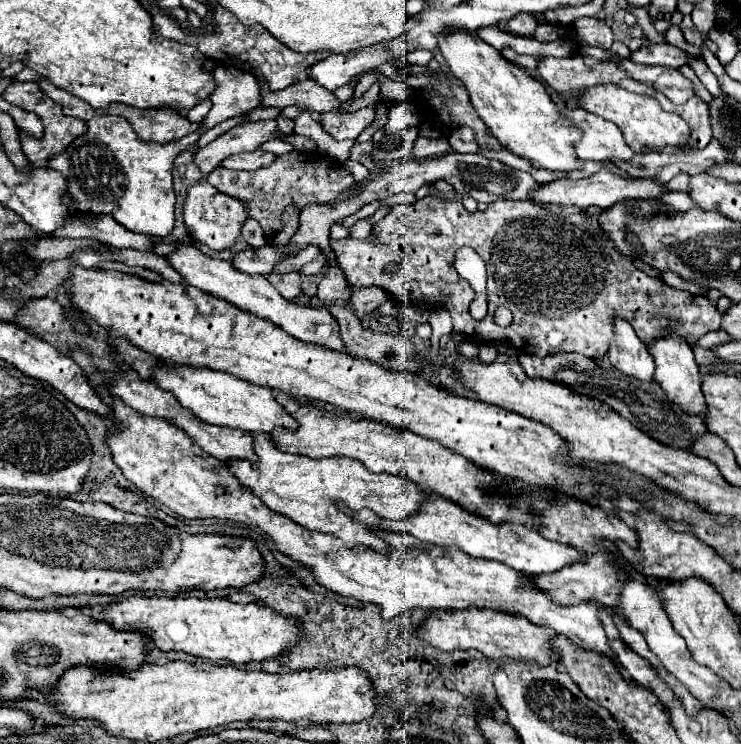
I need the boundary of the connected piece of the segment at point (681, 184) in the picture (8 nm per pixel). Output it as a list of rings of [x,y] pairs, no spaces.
[[[679,174],[675,176],[669,184],[665,184],[667,190],[681,190],[681,192],[687,192],[689,190],[689,176],[687,174]]]

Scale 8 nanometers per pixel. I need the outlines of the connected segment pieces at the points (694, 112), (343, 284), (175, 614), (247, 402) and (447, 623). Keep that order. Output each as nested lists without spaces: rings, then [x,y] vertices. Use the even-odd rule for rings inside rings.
[[[693,96],[683,104],[683,118],[691,126],[691,146],[705,148],[711,140],[711,120],[709,120],[709,106]]]
[[[334,262],[329,266],[328,272],[318,286],[317,297],[322,302],[342,300],[350,303],[350,294],[347,288],[347,281],[343,272],[337,265],[338,264]]]
[[[129,596],[117,604],[107,606],[101,614],[97,614],[99,620],[105,620],[113,624],[117,630],[137,630],[149,638],[155,640],[155,646],[159,650],[181,650],[193,656],[205,656],[211,660],[229,660],[233,664],[247,664],[247,662],[263,662],[277,658],[279,654],[287,652],[287,648],[293,648],[299,642],[299,624],[295,626],[295,620],[283,620],[277,612],[271,612],[271,608],[263,608],[263,604],[237,604],[227,598],[193,598],[193,596],[179,596],[179,598],[141,598],[141,596]]]
[[[165,366],[153,372],[153,380],[157,382],[159,388],[173,392],[175,398],[185,408],[189,408],[199,420],[207,424],[241,428],[241,430],[261,430],[261,432],[271,432],[273,428],[291,428],[291,430],[297,428],[295,418],[275,400],[271,388],[255,386],[231,374],[209,368]]]
[[[455,610],[455,612],[433,612],[419,630],[419,636],[439,650],[479,650],[483,656],[493,660],[513,658],[513,660],[535,660],[541,666],[553,662],[549,638],[555,634],[549,628],[535,626],[527,622],[523,616],[511,616],[505,612],[491,610]]]

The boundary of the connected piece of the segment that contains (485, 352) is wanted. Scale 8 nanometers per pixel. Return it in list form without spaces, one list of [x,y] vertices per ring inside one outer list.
[[[481,344],[479,346],[479,356],[477,356],[477,360],[479,362],[487,362],[487,364],[493,364],[495,362],[495,358],[497,358],[497,350],[495,350],[495,346],[493,344]]]

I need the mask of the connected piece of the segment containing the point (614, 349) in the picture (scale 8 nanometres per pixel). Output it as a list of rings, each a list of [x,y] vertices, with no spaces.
[[[615,320],[615,338],[609,346],[609,362],[627,376],[641,382],[653,382],[653,356],[649,348],[635,336],[635,330],[625,320]]]

